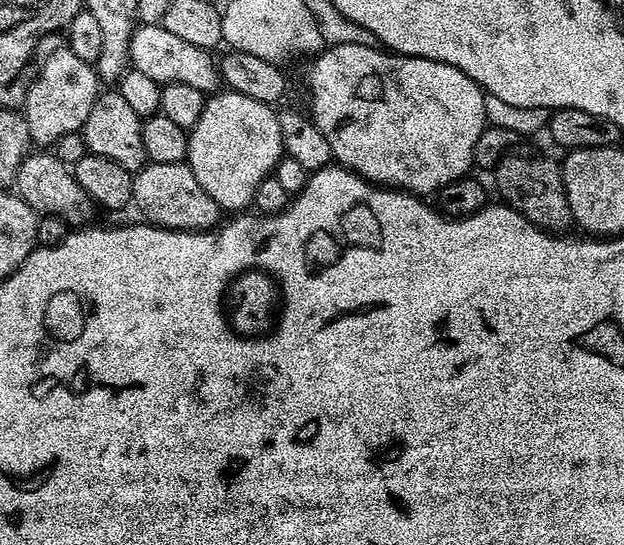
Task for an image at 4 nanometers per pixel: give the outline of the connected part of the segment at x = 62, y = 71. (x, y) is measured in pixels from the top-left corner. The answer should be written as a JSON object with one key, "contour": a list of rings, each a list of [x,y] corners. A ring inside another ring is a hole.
{"contour":[[[66,47],[55,49],[43,61],[35,82],[25,89],[25,100],[21,106],[36,146],[51,147],[63,135],[78,133],[83,128],[93,103],[99,98],[101,82],[94,65],[86,65],[73,51]]]}

